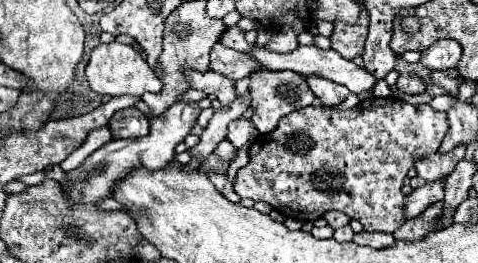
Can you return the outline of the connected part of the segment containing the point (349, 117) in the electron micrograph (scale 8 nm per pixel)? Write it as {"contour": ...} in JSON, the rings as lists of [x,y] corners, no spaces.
{"contour":[[[371,98],[343,112],[307,106],[279,120],[273,132],[255,138],[249,148],[247,166],[239,168],[235,176],[235,192],[241,198],[267,202],[283,216],[297,218],[299,222],[313,222],[327,210],[341,210],[349,218],[359,220],[367,232],[395,232],[407,220],[403,214],[405,194],[401,192],[407,170],[417,158],[439,150],[445,132],[447,114],[435,112],[429,104],[413,106],[397,98]]]}

